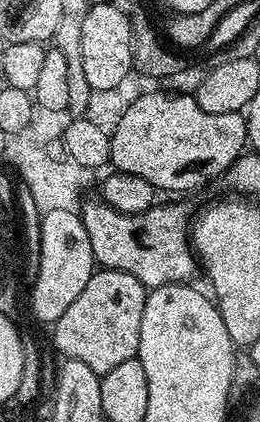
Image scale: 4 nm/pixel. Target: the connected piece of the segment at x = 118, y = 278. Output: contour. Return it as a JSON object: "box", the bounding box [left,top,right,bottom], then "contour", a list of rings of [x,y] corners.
{"box":[53,268,147,375],"contour":[[[99,268],[88,279],[84,291],[76,295],[76,300],[60,315],[58,321],[53,322],[54,345],[63,354],[63,358],[85,363],[92,367],[92,371],[99,375],[112,371],[119,363],[128,363],[138,356],[140,347],[140,319],[144,319],[144,303],[146,302],[147,286],[140,283],[132,275],[115,269]]]}

